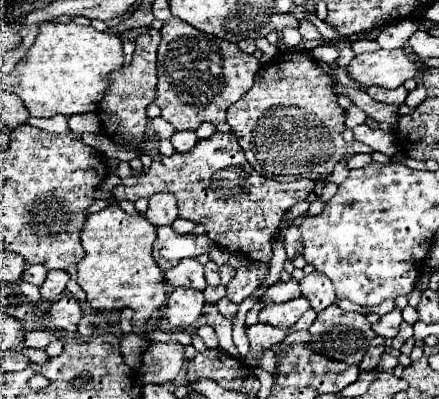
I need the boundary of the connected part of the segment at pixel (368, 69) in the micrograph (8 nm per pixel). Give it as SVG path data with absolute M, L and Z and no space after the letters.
M403 48L377 50L373 54L359 54L347 64L347 74L361 86L397 88L409 78L417 78L421 62L411 62Z

